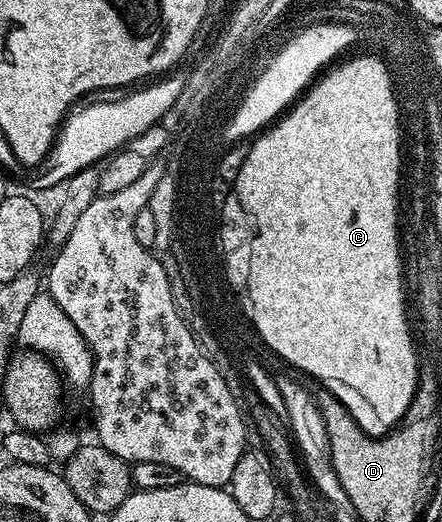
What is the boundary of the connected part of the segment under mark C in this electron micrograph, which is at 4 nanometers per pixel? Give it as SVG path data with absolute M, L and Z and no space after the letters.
M358 53L353 54L352 59L346 60L345 63L339 63L325 70L300 95L298 102L283 118L273 122L267 130L251 140L248 156L234 184L234 195L240 198L240 207L249 208L252 216L257 216L260 223L260 239L251 250L247 289L247 298L255 305L258 303L258 306L253 306L250 317L257 333L263 337L273 356L281 355L290 366L313 375L320 385L348 406L348 410L356 416L356 422L367 435L379 437L395 428L404 418L417 386L417 346L413 342L409 312L406 310L402 263L396 258L396 239L390 237L390 196L399 193L396 179L398 160L394 153L396 115L394 108L390 106L389 91L379 65L363 60Z

